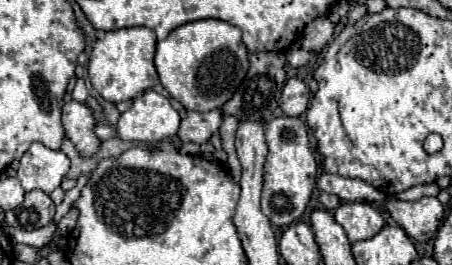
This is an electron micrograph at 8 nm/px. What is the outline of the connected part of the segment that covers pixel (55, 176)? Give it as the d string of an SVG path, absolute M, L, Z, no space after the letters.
M32 144L18 166L18 180L24 190L42 190L50 194L60 186L70 168L70 160L60 150L50 150L44 144Z

